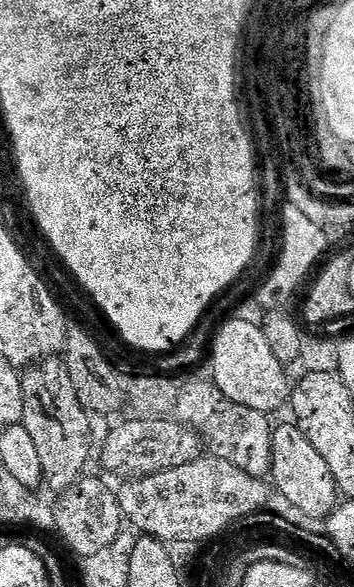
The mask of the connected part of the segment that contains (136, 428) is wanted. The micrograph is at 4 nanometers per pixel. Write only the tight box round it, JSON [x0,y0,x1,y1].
[102,417,204,481]

